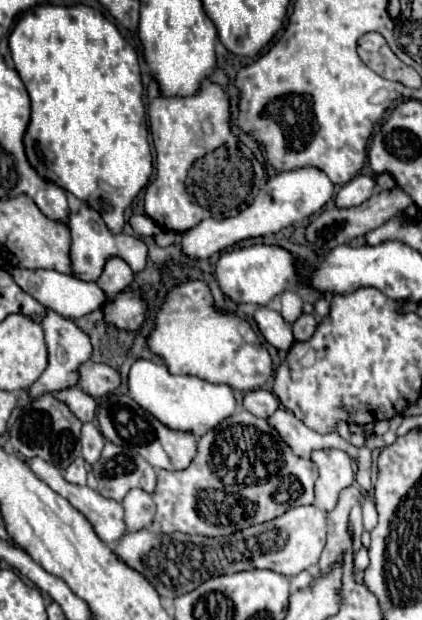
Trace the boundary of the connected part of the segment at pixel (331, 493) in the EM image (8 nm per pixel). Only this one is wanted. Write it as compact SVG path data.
M326 448L326 450L312 452L312 462L318 466L318 472L320 472L314 486L314 492L316 492L314 506L330 512L338 502L340 490L354 482L352 460L342 450Z

